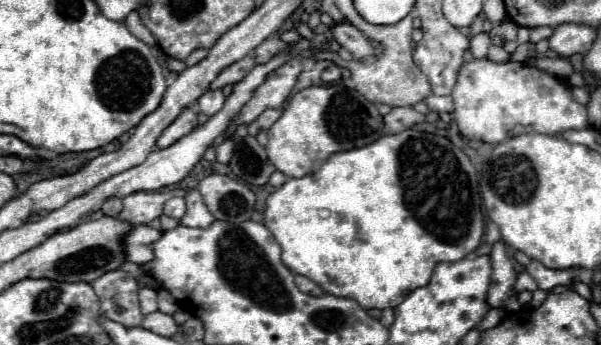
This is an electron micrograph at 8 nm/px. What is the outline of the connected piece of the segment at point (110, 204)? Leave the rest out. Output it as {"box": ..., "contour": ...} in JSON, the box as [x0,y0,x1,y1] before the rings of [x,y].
{"box":[101,197,121,217],"contour":[[[111,197],[111,199],[107,199],[105,203],[103,203],[103,207],[101,207],[101,211],[105,213],[105,215],[113,215],[113,217],[117,217],[119,213],[121,213],[121,199],[117,199],[117,197]]]}

